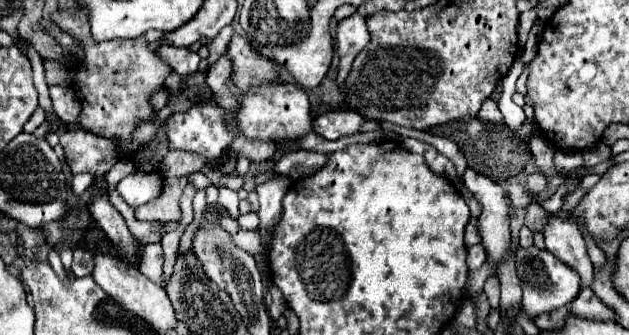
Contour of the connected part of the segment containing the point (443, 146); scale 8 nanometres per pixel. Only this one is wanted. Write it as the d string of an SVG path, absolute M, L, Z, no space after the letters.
M377 122L383 127L383 129L385 129L385 131L395 131L395 133L399 133L402 138L415 138L419 141L425 141L425 143L429 143L429 145L433 145L441 155L445 155L447 159L451 159L451 161L455 163L455 167L457 167L457 175L459 175L459 179L461 179L461 175L463 175L467 163L465 163L465 157L461 155L459 147L457 147L457 143L453 143L451 139L445 139L445 137L435 137L435 135L431 135L431 133L426 131L401 127L389 122Z

